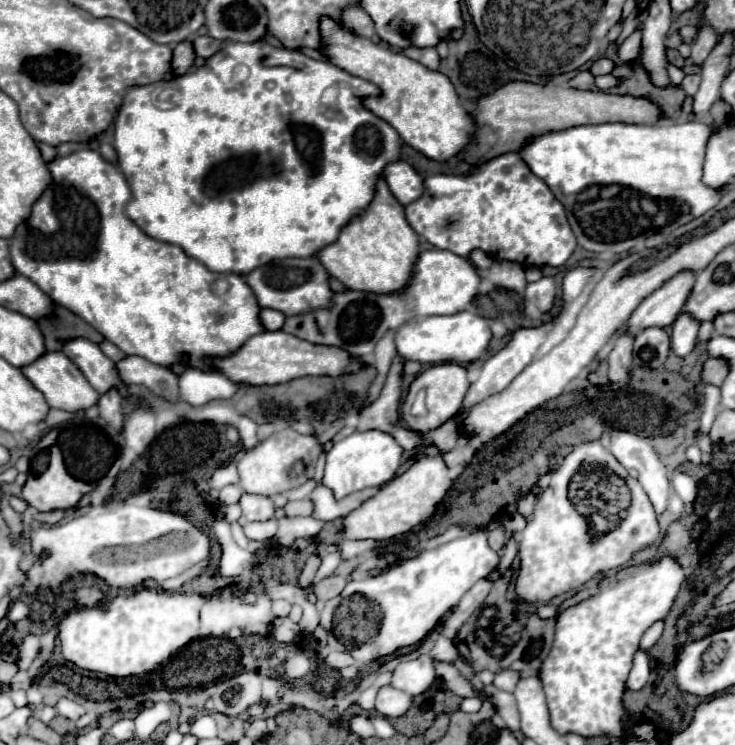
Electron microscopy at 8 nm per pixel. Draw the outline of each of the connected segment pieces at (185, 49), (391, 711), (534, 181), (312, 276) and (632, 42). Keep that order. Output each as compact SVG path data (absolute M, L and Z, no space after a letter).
M189 40L179 42L173 50L173 72L177 76L181 76L183 72L189 72L189 68L193 66L193 60L195 60L193 42L189 42Z
M391 686L381 688L375 700L375 710L381 712L385 718L399 718L409 710L409 706L411 706L411 696Z
M519 152L499 156L469 176L435 174L425 178L423 196L411 202L405 212L411 228L429 244L465 258L475 248L491 256L505 248L505 260L523 266L561 266L577 246L563 204L531 172Z
M315 256L275 260L263 268L257 268L255 272L251 272L249 276L245 276L245 280L253 288L257 300L263 308L279 310L285 316L305 314L305 312L321 310L321 308L331 308L333 296L335 296L335 292L329 286L331 274Z
M635 30L619 48L619 58L621 62L631 62L637 58L639 54L639 48L641 48L641 30Z

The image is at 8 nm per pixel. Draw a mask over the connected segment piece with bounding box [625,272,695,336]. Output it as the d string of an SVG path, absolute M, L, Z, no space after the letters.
M679 272L679 276L673 276L671 280L667 280L663 288L655 290L635 308L625 330L637 336L645 328L651 328L651 326L665 328L673 324L685 306L685 300L693 288L693 282L695 282L693 272Z

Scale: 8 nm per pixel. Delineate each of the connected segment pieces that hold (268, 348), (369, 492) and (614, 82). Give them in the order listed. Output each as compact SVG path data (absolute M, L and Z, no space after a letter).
M283 330L277 332L261 332L251 336L235 354L229 354L225 358L209 360L209 364L217 366L221 374L225 374L229 380L241 384L279 384L301 376L343 376L343 374L355 374L359 372L365 362L361 358L351 356L347 350L337 346L323 346L323 344L311 344L303 338L291 336Z
M319 484L319 486L313 490L313 494L311 494L311 498L313 498L313 502L315 502L315 514L313 514L313 518L315 518L315 520L323 520L323 522L329 522L329 520L335 520L335 518L343 518L343 516L347 516L349 512L357 510L365 500L373 498L383 486L385 486L385 484L375 486L375 488L365 488L365 490L361 490L361 492L355 492L355 494L347 496L347 498L343 498L343 500L335 500L335 498L331 496L331 490L329 490L329 488L323 488L323 486Z
M605 74L605 76L597 76L597 78L595 78L595 84L597 84L599 90L609 90L609 88L613 88L613 86L619 86L621 82L623 82L623 80L617 78L617 76L613 76L613 74Z

